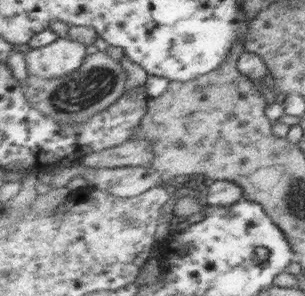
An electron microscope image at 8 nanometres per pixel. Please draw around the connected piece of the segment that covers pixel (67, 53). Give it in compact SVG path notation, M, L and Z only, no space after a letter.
M70 37L33 49L26 54L28 71L40 80L63 78L81 68L87 56L87 45Z

